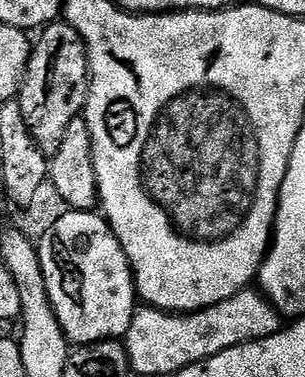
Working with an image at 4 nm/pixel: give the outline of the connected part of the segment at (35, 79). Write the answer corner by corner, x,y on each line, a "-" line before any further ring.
63,20
43,27
38,37
18,101
30,128
30,136
34,136
41,152
51,156
58,152
62,138
66,136
66,128
70,128
70,120
81,117
88,102
88,51
73,26

